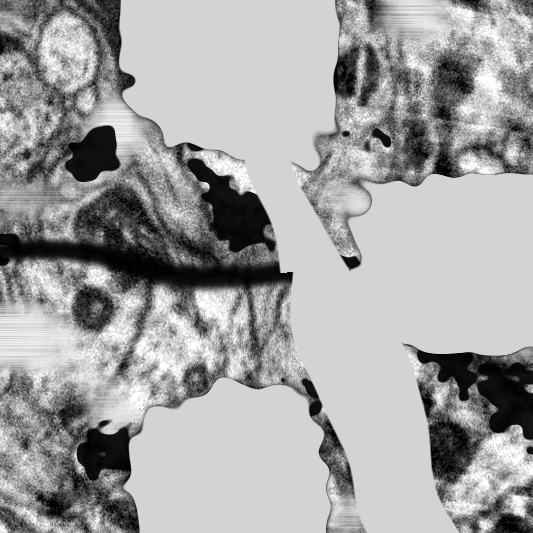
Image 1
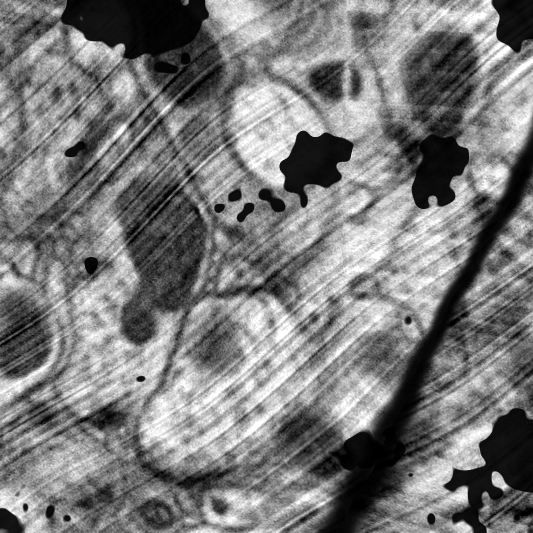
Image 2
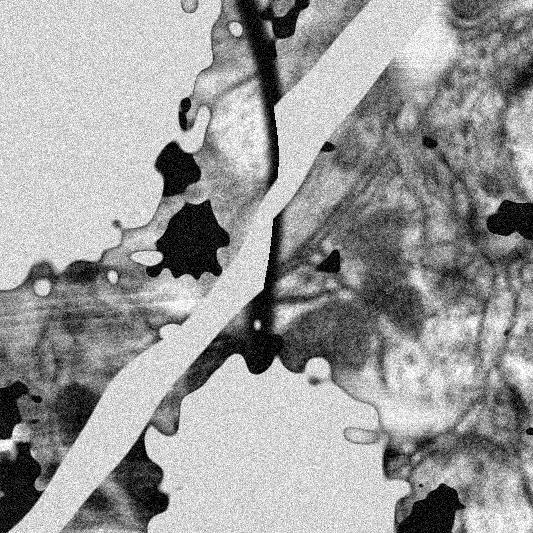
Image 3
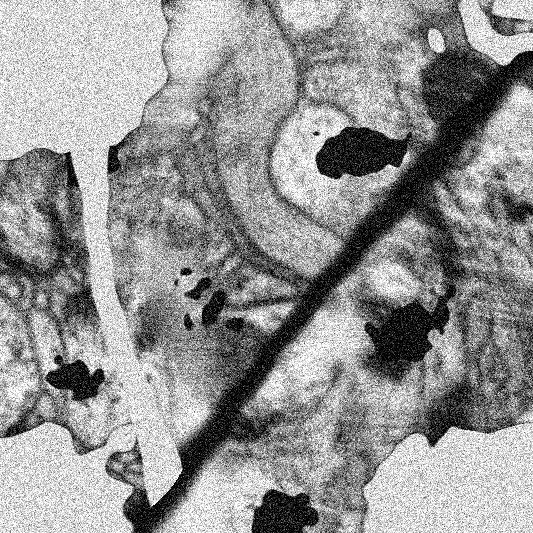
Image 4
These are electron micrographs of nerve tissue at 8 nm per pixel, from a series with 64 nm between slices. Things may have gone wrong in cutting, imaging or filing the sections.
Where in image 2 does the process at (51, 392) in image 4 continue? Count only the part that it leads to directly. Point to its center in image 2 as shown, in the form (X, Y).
(55, 288)

